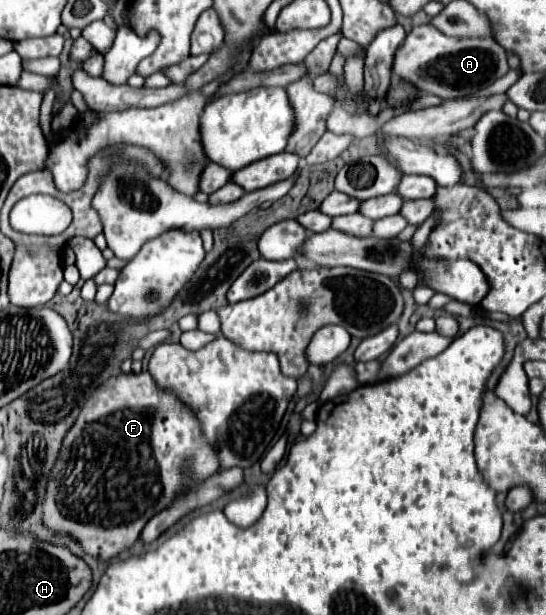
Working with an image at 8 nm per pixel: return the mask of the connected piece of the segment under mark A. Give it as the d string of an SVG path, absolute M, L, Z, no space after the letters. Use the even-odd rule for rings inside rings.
M422 24L412 28L394 56L392 72L404 80L416 84L422 92L436 94L440 98L460 98L474 90L490 86L510 70L506 50L494 38L452 38Z

